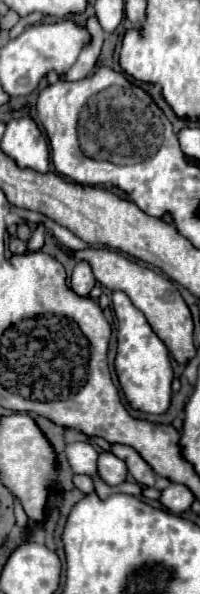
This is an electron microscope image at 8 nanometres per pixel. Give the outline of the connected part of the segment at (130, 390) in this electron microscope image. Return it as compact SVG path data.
M124 292L112 294L112 308L118 318L118 354L114 360L114 368L130 408L148 414L168 412L172 400L172 378L174 378L168 348L154 334L144 314L128 300Z

